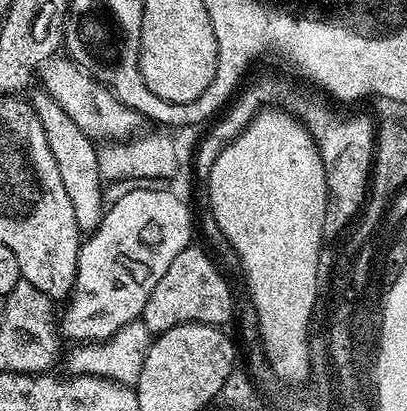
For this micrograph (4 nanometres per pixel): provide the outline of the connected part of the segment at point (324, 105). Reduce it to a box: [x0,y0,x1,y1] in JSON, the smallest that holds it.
[200,77,377,239]

